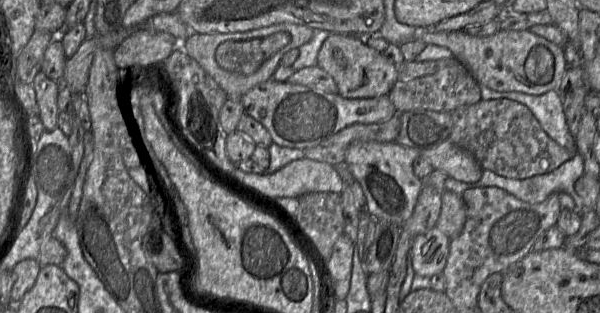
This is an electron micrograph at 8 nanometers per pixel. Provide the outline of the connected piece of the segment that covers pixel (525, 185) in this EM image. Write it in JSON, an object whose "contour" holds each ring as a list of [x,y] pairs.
{"contour":[[[575,154],[571,159],[564,162],[557,169],[547,174],[535,175],[526,179],[512,179],[499,176],[492,171],[483,169],[481,178],[477,182],[465,183],[448,177],[445,181],[444,188],[445,190],[452,191],[461,195],[468,189],[479,187],[497,187],[515,196],[517,199],[530,204],[541,203],[553,193],[567,193],[571,195],[575,200],[575,210],[578,212],[582,212],[582,202],[580,197],[576,194],[574,187],[576,181],[584,174],[584,159],[581,155]]]}

